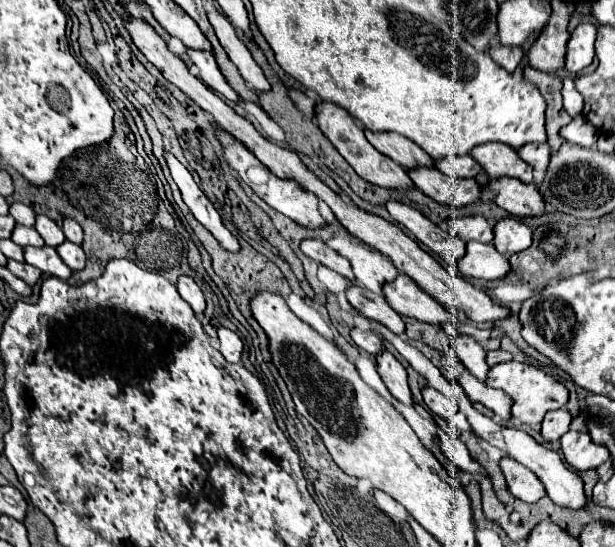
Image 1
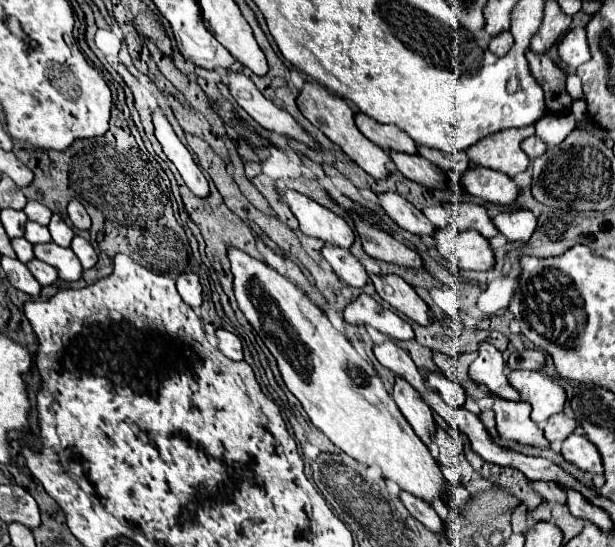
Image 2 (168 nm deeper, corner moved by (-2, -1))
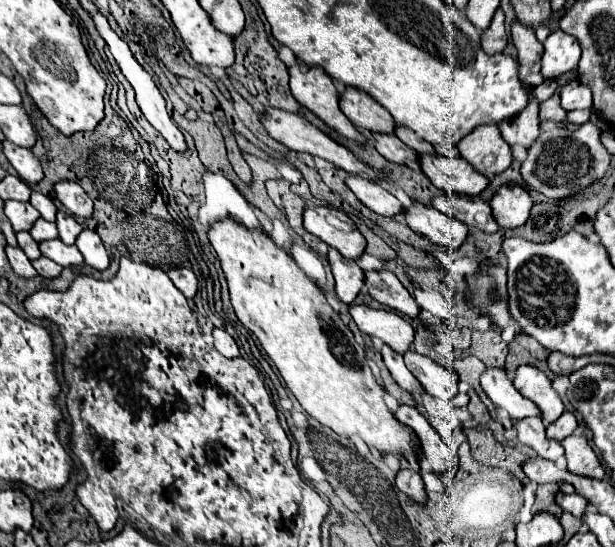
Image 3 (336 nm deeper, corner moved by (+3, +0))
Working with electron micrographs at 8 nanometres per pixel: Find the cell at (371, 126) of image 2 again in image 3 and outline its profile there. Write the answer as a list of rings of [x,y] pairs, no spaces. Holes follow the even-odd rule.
[[[346,86],[346,90],[340,94],[340,110],[354,126],[360,126],[362,130],[386,134],[394,132],[396,124],[390,112],[362,90]]]

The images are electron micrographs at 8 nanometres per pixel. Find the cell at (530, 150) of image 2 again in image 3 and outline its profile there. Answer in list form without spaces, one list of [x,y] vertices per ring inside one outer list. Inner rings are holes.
[[[530,100],[530,104],[518,116],[514,116],[514,120],[506,120],[506,122],[498,124],[500,132],[502,132],[502,138],[510,146],[522,144],[522,146],[530,148],[530,144],[538,138],[538,134],[540,134],[538,108],[540,108],[540,102]]]

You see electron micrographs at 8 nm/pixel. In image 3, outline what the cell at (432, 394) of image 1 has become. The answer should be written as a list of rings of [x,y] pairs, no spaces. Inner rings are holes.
[[[406,352],[404,362],[430,396],[442,398],[442,400],[452,400],[456,396],[458,378],[452,370],[436,364],[434,360],[418,352]]]

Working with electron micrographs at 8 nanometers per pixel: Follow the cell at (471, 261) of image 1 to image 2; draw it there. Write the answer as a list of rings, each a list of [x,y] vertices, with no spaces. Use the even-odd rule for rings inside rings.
[[[445,227],[437,229],[433,239],[437,241],[437,251],[459,269],[489,271],[495,267],[495,255],[489,239],[485,239],[481,233],[459,233],[455,227]]]

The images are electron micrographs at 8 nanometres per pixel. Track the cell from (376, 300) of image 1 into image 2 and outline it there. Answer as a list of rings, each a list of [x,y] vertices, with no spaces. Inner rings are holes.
[[[365,293],[345,307],[343,317],[351,325],[371,325],[393,339],[413,339],[413,329],[405,319]]]

